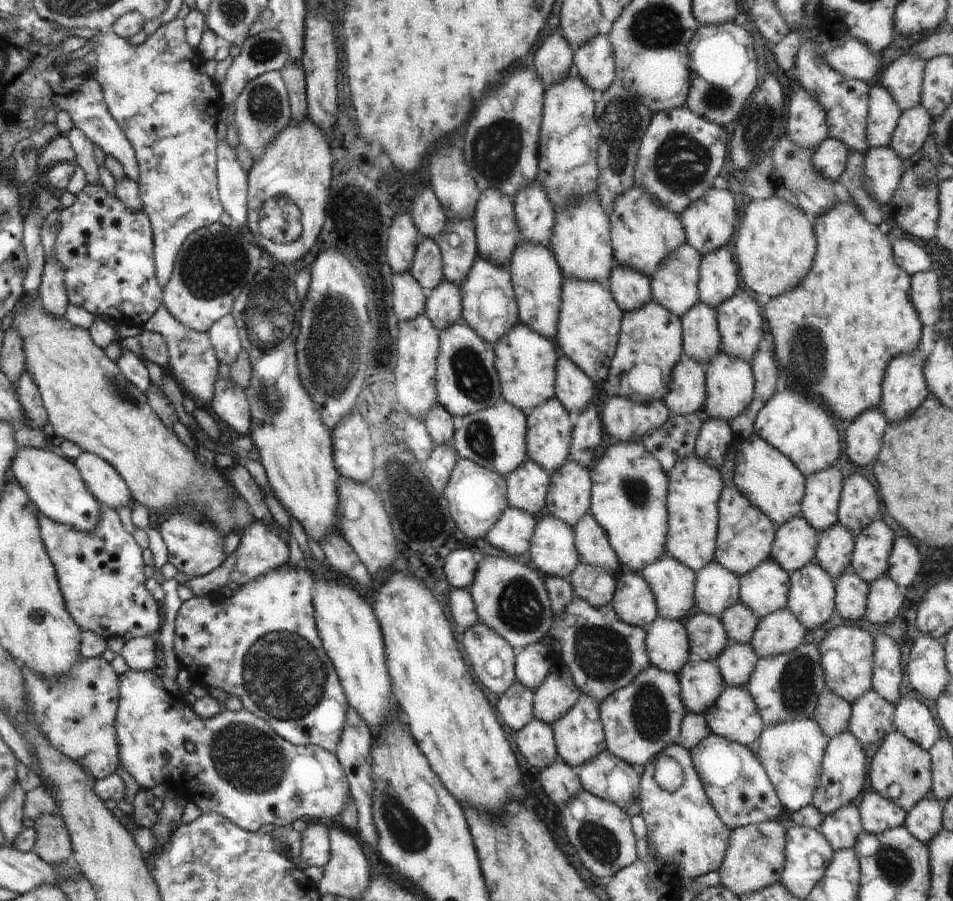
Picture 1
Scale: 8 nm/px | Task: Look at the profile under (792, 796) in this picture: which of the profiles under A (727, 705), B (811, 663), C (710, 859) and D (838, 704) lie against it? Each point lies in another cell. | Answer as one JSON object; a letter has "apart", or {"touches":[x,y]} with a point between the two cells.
{"A":{"touches":[757,736]},"B":{"touches":[787,719]},"C":"apart","D":{"touches":[818,727]}}

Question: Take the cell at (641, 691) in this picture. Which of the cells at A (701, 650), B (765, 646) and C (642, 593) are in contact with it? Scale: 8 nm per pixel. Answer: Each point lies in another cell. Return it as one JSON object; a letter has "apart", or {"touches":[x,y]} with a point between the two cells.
{"A":"apart","B":"apart","C":"apart"}

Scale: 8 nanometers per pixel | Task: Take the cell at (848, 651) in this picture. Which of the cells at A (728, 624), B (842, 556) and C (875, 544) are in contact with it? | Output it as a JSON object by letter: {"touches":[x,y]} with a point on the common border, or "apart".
{"A":"apart","B":"apart","C":"apart"}

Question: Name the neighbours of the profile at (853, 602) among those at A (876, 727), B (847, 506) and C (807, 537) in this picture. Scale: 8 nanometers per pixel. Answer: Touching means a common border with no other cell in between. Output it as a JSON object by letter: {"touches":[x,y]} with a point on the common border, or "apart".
{"A":"apart","B":"apart","C":"apart"}

